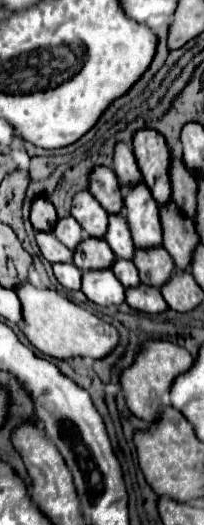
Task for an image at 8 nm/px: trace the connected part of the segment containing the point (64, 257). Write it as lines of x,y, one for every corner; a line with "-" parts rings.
34,231
34,241
44,259
50,263
72,263
72,251
66,249
50,231

